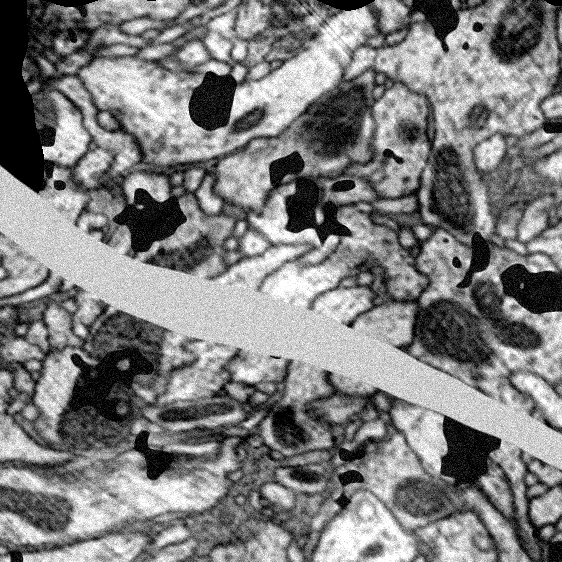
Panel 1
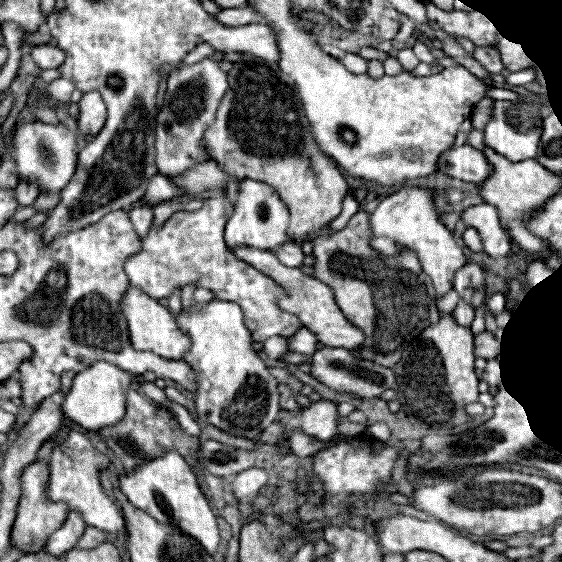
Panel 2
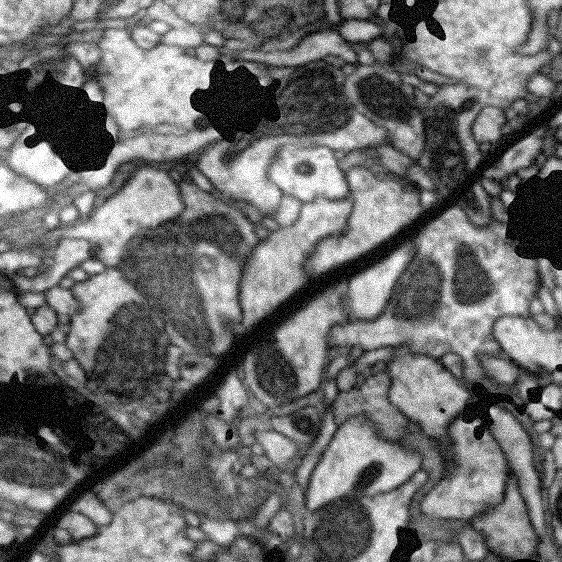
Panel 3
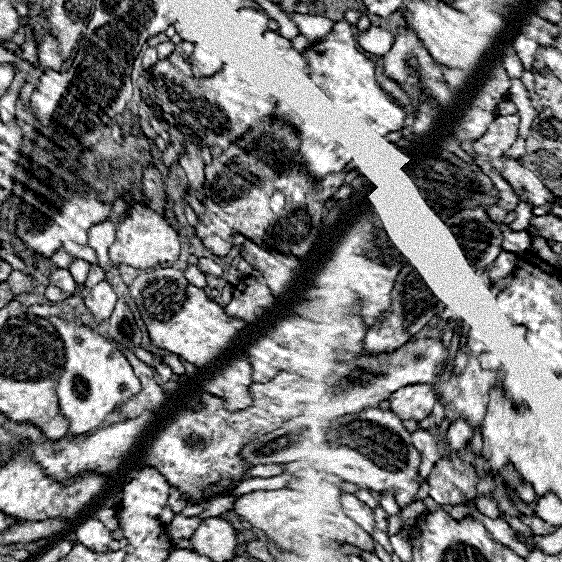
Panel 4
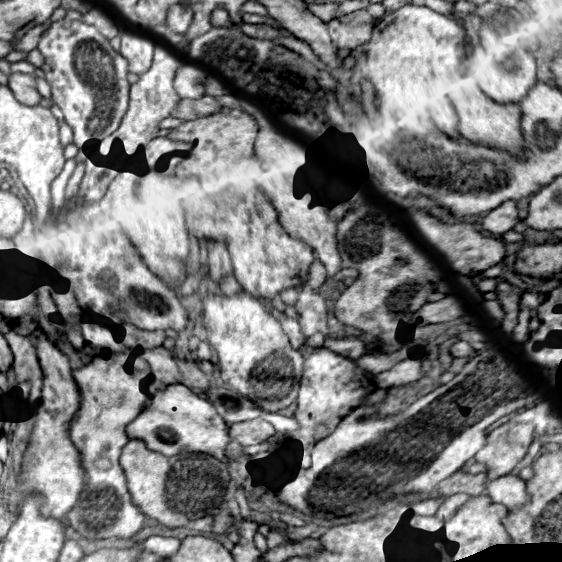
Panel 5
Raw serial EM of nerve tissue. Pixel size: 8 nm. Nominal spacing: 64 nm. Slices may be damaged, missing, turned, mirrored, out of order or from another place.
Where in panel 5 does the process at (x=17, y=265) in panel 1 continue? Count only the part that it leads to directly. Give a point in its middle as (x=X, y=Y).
(x=477, y=120)

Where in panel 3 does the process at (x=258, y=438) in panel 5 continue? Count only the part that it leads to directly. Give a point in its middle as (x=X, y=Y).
(x=280, y=448)

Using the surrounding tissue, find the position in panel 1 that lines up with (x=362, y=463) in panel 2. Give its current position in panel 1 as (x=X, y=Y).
(x=162, y=487)

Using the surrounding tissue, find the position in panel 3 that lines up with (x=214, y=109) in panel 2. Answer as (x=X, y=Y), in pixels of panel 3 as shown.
(x=361, y=103)

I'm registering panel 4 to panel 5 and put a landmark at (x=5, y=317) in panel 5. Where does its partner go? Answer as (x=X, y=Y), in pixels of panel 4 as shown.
(x=127, y=525)

